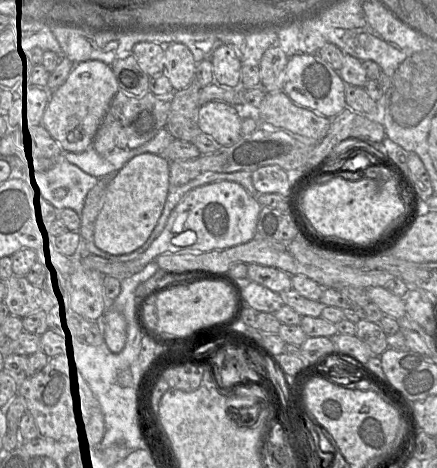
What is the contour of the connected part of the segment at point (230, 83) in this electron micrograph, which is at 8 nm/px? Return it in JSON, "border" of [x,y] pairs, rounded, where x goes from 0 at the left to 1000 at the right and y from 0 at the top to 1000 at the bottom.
{"border":[[[508,96],[483,124],[490,177],[508,188],[549,188],[554,132],[526,96]]]}

